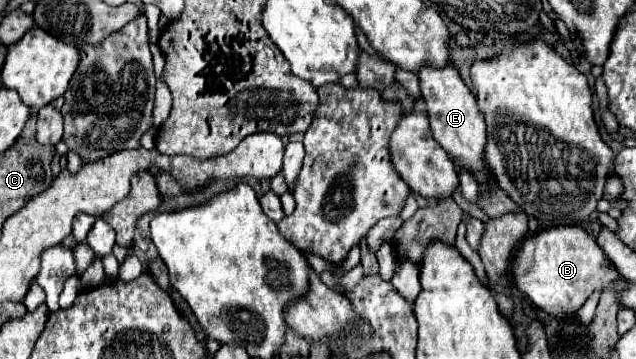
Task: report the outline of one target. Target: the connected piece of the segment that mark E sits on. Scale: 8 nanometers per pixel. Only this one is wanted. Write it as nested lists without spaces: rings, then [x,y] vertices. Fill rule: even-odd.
[[[449,61],[449,67],[441,67],[441,69],[433,69],[433,67],[421,67],[419,75],[419,87],[421,87],[421,95],[427,103],[427,113],[429,113],[429,121],[431,121],[431,131],[435,141],[451,155],[451,159],[455,159],[461,167],[471,169],[481,187],[489,185],[489,173],[485,167],[485,159],[483,159],[483,147],[485,147],[485,121],[483,115],[477,107],[477,101],[473,97],[473,93],[469,91],[469,87],[463,83],[463,79],[459,77],[457,67],[453,65],[453,61]]]

